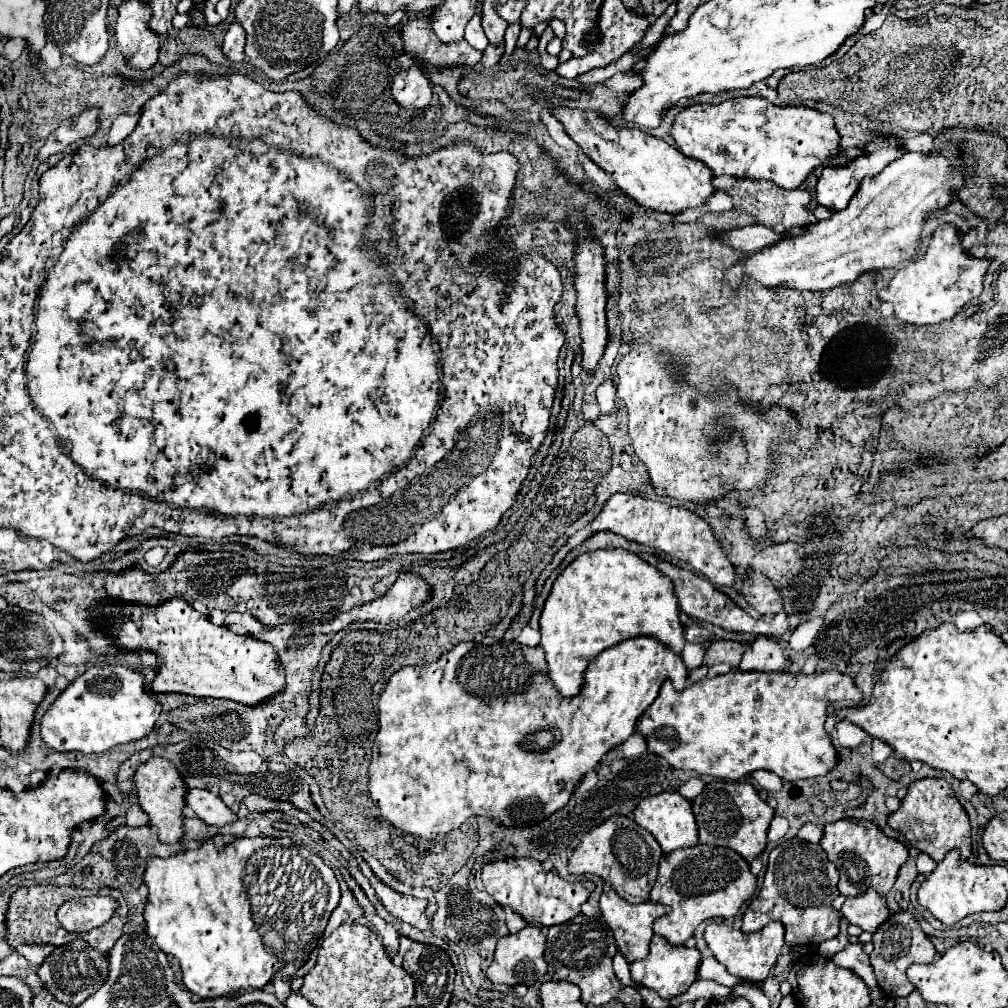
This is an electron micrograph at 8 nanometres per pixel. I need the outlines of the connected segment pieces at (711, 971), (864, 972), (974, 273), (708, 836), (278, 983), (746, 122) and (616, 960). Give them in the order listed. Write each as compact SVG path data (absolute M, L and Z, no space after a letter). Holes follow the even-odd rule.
M704 954L704 956L702 956L702 964L700 964L700 970L698 970L698 972L700 972L700 978L716 980L716 982L720 982L720 984L724 984L724 986L736 986L736 984L746 982L746 984L754 984L754 986L762 988L760 982L754 982L754 980L742 980L742 978L738 978L738 976L728 974L728 970L726 970L712 954Z
M848 944L844 950L840 950L834 956L834 964L850 968L852 972L856 972L868 984L868 988L878 986L874 980L874 970L870 966L870 958L868 958L868 954L864 954L862 944Z
M952 224L938 226L930 236L930 246L924 256L908 266L900 268L888 288L880 290L878 298L894 306L894 316L906 324L938 324L956 316L964 304L980 296L984 274L990 266L986 258L970 258L958 238Z
M722 780L712 782L696 800L692 800L692 810L696 816L702 844L730 848L748 862L760 856L766 848L766 830L774 818L774 810L758 796L752 784Z
M280 974L274 978L274 986L276 986L276 998L284 1004L286 998L290 996L290 982L284 980Z
M734 98L716 106L694 104L674 118L670 134L678 150L704 162L714 176L728 174L734 178L770 180L780 188L798 188L816 166L826 162L846 164L850 160L838 156L840 136L832 116L802 108L804 106L776 106L764 98ZM730 106L740 106L742 110L730 110Z
M617 952L613 958L613 969L616 977L621 982L621 984L623 984L623 986L630 986L635 989L643 986L642 984L636 983L632 980L630 975L629 963L620 952Z

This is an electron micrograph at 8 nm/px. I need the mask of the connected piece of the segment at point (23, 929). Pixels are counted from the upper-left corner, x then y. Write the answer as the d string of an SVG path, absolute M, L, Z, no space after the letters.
M30 886L30 888L18 888L12 896L10 908L8 908L8 942L10 946L18 948L22 944L68 944L80 936L76 932L66 940L66 930L56 918L58 908L68 900L80 900L86 890L72 888L72 886Z

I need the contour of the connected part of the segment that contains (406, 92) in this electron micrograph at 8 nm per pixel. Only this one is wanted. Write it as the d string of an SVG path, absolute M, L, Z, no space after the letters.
M420 64L402 70L392 80L392 96L402 108L426 108L432 100L432 88Z

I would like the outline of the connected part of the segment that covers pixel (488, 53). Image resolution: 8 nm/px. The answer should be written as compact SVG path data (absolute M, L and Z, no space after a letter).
M488 44L488 48L484 50L484 56L482 56L482 66L484 68L492 68L492 64L498 64L500 62L502 54L504 54L504 46Z

